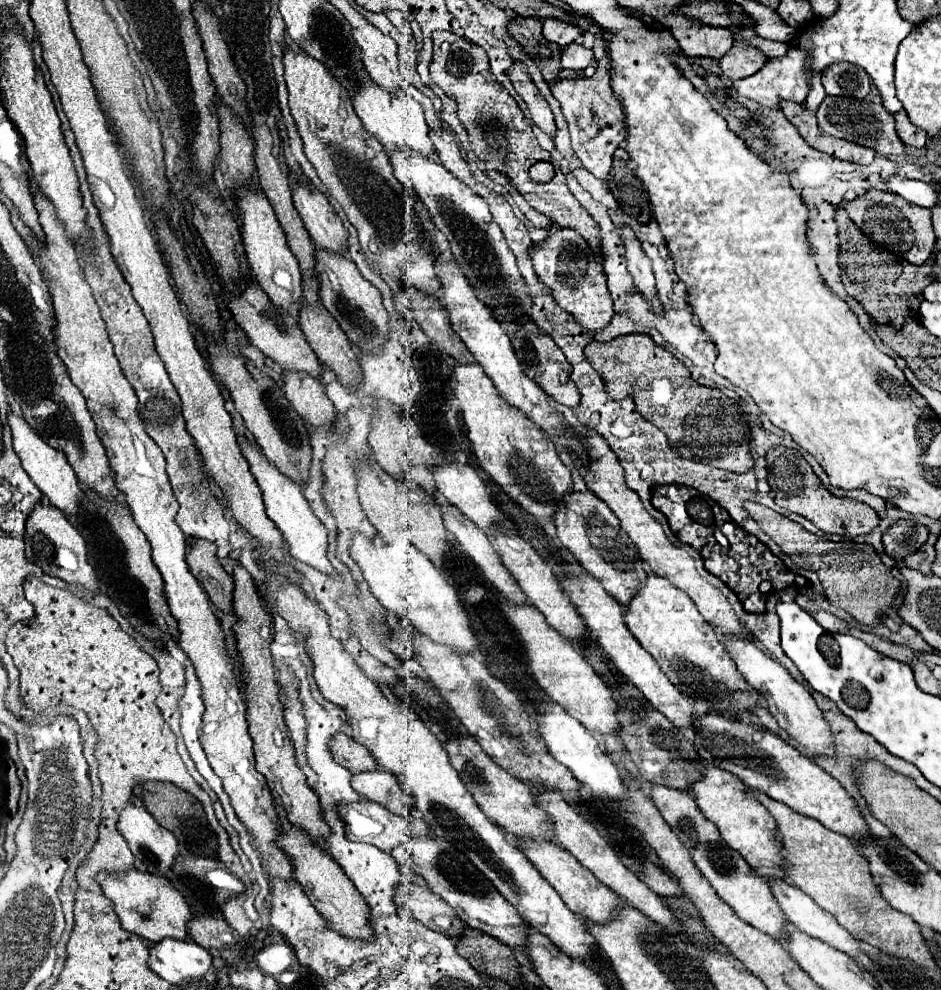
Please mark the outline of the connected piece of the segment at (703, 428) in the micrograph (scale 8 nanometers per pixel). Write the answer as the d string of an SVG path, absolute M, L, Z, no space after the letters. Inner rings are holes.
M634 333L608 343L592 341L584 357L598 371L612 399L632 397L636 411L668 437L676 455L718 469L744 473L754 465L750 455L750 425L740 405L718 389L702 387L690 377L690 369L670 351L656 345L650 335Z

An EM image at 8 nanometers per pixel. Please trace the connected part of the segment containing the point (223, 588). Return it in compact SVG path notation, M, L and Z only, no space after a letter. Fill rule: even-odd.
M192 537L186 563L188 563L192 575L200 581L200 585L208 593L210 601L220 611L232 615L234 579L232 579L232 575L228 575L222 569L220 561L216 557L216 545L206 541L206 539L194 539Z

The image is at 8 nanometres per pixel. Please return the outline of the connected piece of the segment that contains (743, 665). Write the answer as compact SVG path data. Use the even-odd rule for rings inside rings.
M726 633L722 643L726 645L728 655L734 659L740 675L748 681L748 685L754 691L758 691L764 697L766 707L774 715L778 725L784 731L788 731L788 735L792 739L802 743L814 755L834 757L834 735L828 729L828 723L824 723L822 711L816 707L816 701L812 699L812 695L788 673L788 669L784 665L780 665L778 661L774 661L766 651L762 651L760 647L756 647L748 639L742 639L742 637Z

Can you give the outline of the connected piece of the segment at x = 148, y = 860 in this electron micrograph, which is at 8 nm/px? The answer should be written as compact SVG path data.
M128 803L122 811L120 811L120 817L118 817L118 831L120 835L126 839L130 851L134 853L134 859L136 859L136 865L148 873L156 873L156 875L166 875L178 855L178 841L176 837L160 827L154 817L144 809L144 807L138 807L134 803Z

